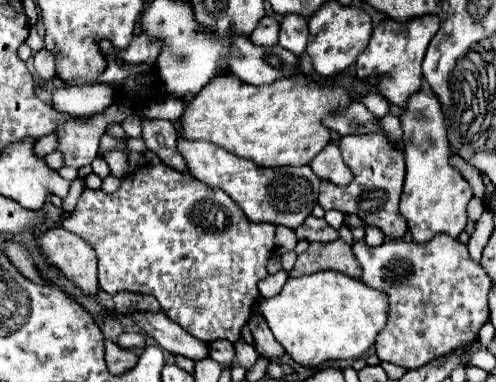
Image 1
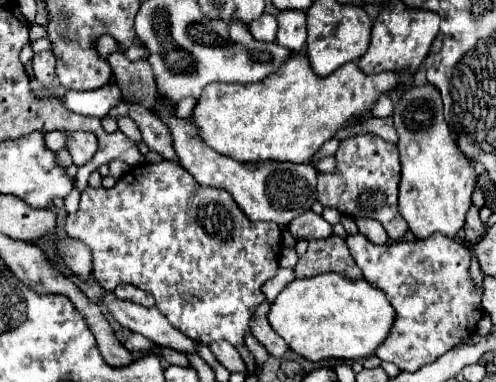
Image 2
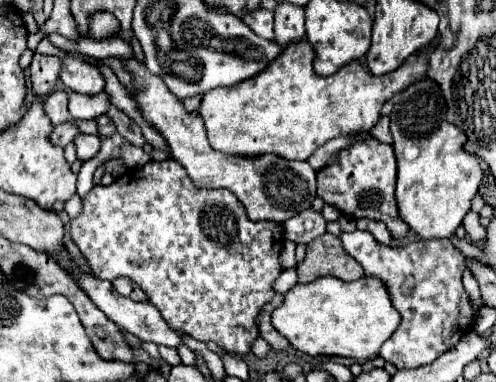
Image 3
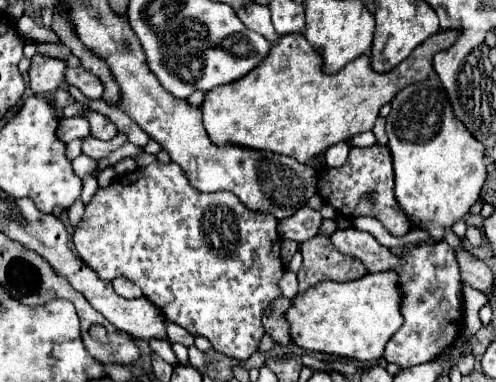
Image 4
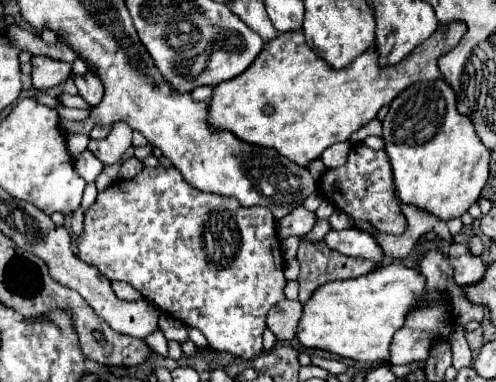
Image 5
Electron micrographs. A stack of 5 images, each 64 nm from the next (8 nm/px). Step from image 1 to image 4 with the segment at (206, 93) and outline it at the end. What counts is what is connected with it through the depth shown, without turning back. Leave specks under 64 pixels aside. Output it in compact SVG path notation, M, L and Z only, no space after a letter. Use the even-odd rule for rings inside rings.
M440 30L386 74L372 72L368 56L360 56L330 76L322 72L322 58L302 34L284 36L272 48L268 60L244 80L214 88L204 96L200 108L206 132L216 146L236 144L308 162L326 148L358 132L372 130L380 108L392 102L402 88L426 80L432 74L432 56L448 48L456 38L456 30Z

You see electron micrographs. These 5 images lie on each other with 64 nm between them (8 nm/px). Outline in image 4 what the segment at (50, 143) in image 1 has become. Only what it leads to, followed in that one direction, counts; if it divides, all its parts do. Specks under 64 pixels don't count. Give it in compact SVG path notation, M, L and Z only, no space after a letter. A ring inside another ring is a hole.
M64 118L58 122L58 130L56 136L58 140L62 140L64 144L68 144L74 138L82 138L88 134L88 120L84 118Z

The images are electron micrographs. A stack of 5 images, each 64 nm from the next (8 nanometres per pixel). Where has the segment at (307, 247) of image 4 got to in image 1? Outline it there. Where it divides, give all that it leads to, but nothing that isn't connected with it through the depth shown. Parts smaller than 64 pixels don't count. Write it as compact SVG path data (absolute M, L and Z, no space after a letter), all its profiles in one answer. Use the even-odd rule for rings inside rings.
M334 240L332 244L312 242L304 254L298 256L294 268L288 272L290 278L314 274L318 270L336 270L348 274L350 278L362 278L362 268L352 252L352 246L344 240Z

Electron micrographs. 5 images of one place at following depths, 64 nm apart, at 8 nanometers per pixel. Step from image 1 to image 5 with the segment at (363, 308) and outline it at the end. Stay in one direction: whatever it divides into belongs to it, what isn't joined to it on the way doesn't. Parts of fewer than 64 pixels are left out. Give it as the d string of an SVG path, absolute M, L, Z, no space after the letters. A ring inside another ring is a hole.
M404 264L380 266L352 280L326 282L302 306L296 338L304 348L326 350L360 362L384 362L394 332L402 328L406 312L420 300L424 300L424 278Z

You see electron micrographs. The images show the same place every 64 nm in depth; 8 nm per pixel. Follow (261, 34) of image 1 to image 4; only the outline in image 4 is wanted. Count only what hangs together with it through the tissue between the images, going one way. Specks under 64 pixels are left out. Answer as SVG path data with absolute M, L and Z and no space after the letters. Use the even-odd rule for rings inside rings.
M248 4L248 8L242 8L240 12L236 12L238 18L254 32L262 34L266 40L270 40L272 44L278 42L280 36L276 36L276 30L272 28L270 22L270 10L266 6L260 4Z

